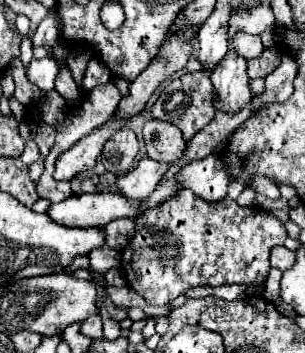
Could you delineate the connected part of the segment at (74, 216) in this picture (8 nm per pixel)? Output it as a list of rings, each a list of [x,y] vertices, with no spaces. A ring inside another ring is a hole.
[[[112,192],[78,194],[48,208],[48,216],[54,222],[70,228],[102,228],[116,218],[136,218],[138,212],[142,210],[136,200],[126,200]]]

